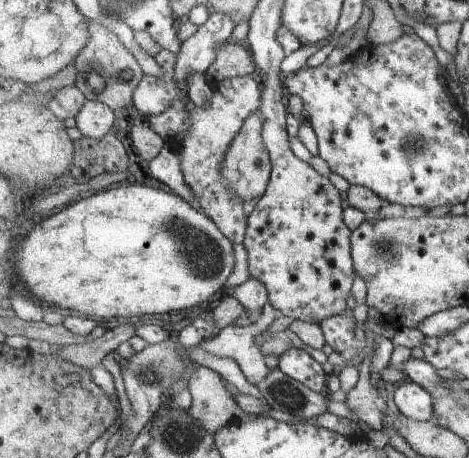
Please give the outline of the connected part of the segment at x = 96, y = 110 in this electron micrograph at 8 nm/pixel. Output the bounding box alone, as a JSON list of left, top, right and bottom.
[76,100,117,139]

